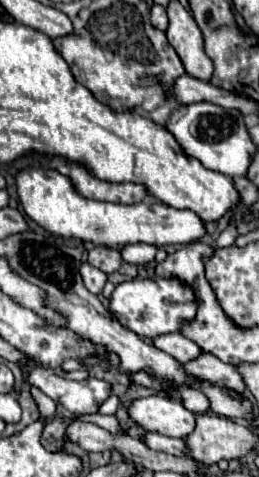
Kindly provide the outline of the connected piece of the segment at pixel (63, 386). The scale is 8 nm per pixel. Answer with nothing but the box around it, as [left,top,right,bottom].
[30,364,112,416]

